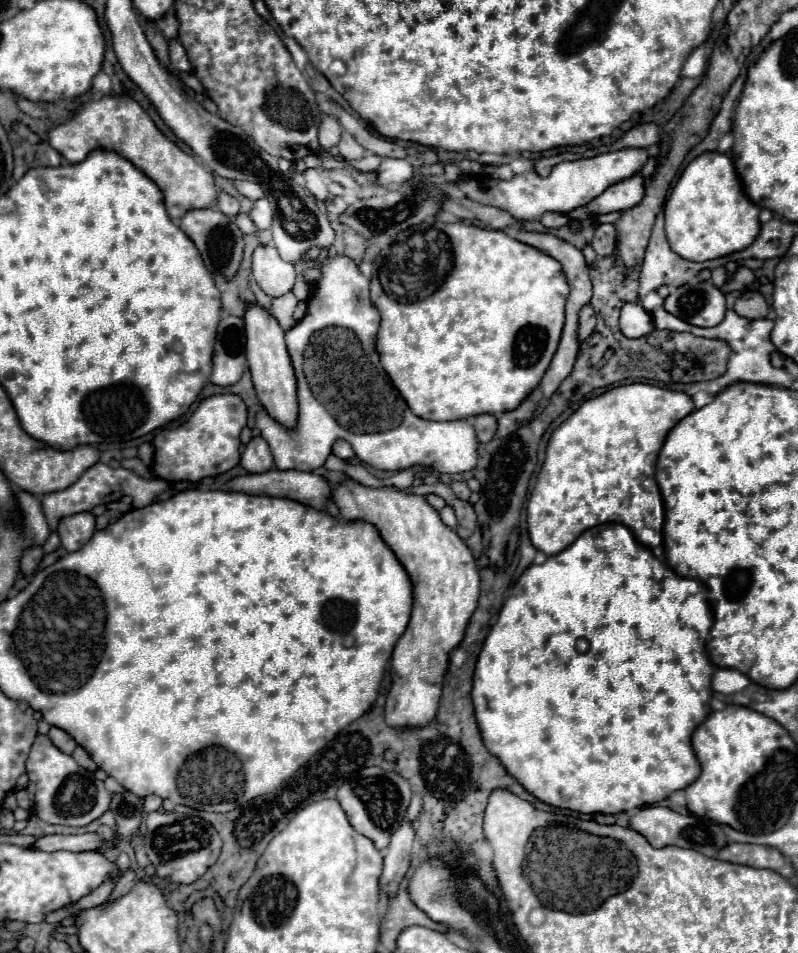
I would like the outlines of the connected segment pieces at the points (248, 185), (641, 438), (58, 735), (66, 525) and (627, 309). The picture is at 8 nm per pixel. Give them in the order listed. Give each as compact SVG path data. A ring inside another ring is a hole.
M244 180L244 182L234 182L234 186L236 186L236 190L238 190L242 196L246 196L246 198L250 198L250 200L260 200L260 198L264 198L264 192L262 192L260 184L256 184L256 182Z
M652 384L616 386L586 400L552 432L546 446L546 466L542 464L528 500L528 532L534 548L542 550L546 556L556 556L584 530L606 522L624 524L634 538L648 548L660 546L664 510L660 488L654 478L654 466L666 434L690 412L694 412L694 402L688 394Z
M50 728L50 740L52 740L52 744L56 744L56 748L60 748L64 754L72 754L74 752L74 748L76 748L76 742L64 732L64 730L60 730L60 728Z
M80 512L76 516L68 516L60 520L58 534L62 540L62 546L68 552L80 550L94 534L94 516L90 512Z
M628 302L622 306L620 314L620 330L626 338L640 338L654 330L652 316L638 302Z

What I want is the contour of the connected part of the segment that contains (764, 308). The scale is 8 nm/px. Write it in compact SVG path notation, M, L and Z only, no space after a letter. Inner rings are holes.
M744 292L740 298L736 298L734 304L736 314L744 316L744 318L766 318L768 316L768 304L764 300L764 296L760 292Z

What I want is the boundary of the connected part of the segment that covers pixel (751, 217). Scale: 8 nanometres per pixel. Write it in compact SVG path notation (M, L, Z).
M704 152L680 174L666 206L666 236L672 250L686 260L714 260L748 248L760 232L760 208L748 200L728 154Z

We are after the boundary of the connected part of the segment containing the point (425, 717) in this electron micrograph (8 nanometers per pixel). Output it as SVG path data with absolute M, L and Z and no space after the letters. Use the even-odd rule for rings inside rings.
M350 480L350 482L340 484L334 490L334 502L340 508L344 522L362 520L362 522L372 524L410 576L412 592L414 592L412 620L392 654L392 686L390 686L390 692L386 698L384 720L388 726L392 726L396 730L424 728L424 724L430 724L436 718L436 708L438 708L440 696L442 696L442 680L448 672L450 652L454 648L458 648L460 640L464 638L468 620L478 606L480 578L478 578L476 562L474 562L470 550L466 548L464 540L458 538L458 534L454 530L450 530L448 526L442 524L438 512L424 502L424 496L410 496L396 488L380 488L380 490L366 488L362 484Z

